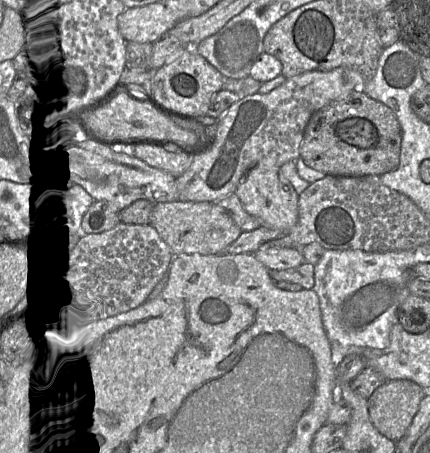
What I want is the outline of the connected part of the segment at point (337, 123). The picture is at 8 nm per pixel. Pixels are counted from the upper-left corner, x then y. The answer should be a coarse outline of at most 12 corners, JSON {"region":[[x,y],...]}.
{"region":[[352,91],[315,112],[300,158],[334,176],[400,162],[390,107]]}

